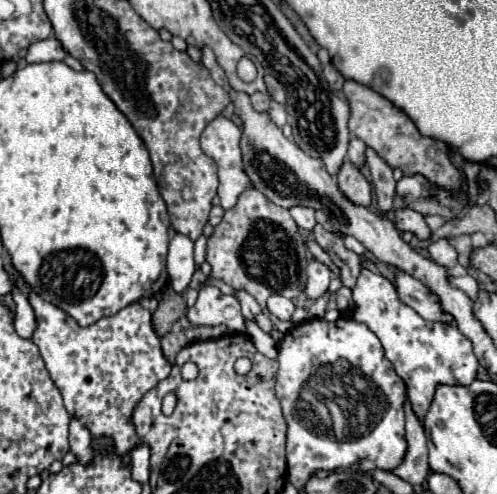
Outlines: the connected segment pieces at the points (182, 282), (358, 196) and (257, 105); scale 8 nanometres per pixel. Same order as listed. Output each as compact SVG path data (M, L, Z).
M176 233L168 247L168 275L172 289L176 293L184 293L190 285L194 271L194 243L186 235Z
M346 159L336 175L340 191L344 191L344 195L358 203L358 205L370 205L372 201L372 185L370 181L364 177L362 169L358 169L350 159Z
M254 93L254 95L250 97L250 101L252 101L252 107L254 107L256 111L268 111L270 95L268 95L268 93Z

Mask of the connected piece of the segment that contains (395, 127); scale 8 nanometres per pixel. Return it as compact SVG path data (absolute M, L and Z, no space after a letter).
M346 81L344 83L344 95L346 95L348 103L350 103L350 121L348 121L350 133L356 135L358 139L362 139L368 147L376 149L376 153L390 167L400 167L404 171L404 175L422 173L432 183L440 183L440 187L446 187L450 191L460 189L462 175L452 165L452 161L448 159L448 153L446 153L444 145L440 149L438 141L434 141L432 137L424 137L416 129L412 119L402 109L398 109L394 103L390 103L380 93L372 91L366 85L360 85L356 81Z

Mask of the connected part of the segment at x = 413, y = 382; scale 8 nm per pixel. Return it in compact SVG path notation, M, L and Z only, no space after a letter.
M362 267L358 283L352 289L352 301L352 317L366 323L370 331L376 333L376 337L382 341L386 359L404 379L408 399L412 401L412 409L418 417L426 415L436 385L470 385L476 379L478 359L472 351L470 339L464 337L454 323L448 325L422 319L412 307L400 301L396 283L392 283L384 275Z

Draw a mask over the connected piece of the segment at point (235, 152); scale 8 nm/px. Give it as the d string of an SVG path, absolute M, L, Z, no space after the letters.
M216 117L202 133L202 139L200 139L200 145L204 149L204 153L208 157L212 157L218 165L218 179L220 179L220 187L218 187L218 197L220 197L220 205L224 209L232 209L236 203L238 203L238 197L240 193L244 193L246 189L252 187L252 181L250 177L246 175L244 167L242 167L242 149L240 149L240 137L242 137L242 131L240 127L236 127L230 119L226 117Z

